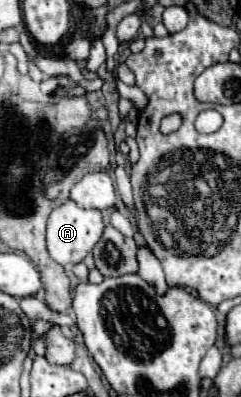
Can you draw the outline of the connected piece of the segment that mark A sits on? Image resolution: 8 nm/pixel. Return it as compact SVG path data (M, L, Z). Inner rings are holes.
M65 201L63 205L53 209L53 213L49 215L49 221L47 221L47 251L49 251L49 257L55 263L63 265L63 267L83 261L85 255L101 239L103 227L105 227L105 223L103 223L101 211L83 209L77 203L73 203L73 201Z

